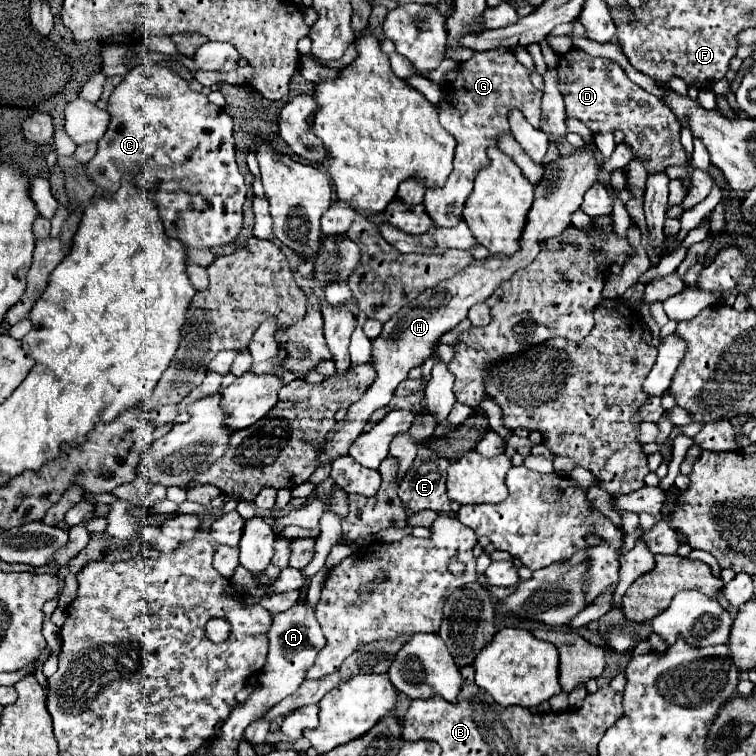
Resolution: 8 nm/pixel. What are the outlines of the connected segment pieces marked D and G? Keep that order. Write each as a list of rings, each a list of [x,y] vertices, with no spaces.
[[[570,48],[566,56],[562,56],[558,76],[566,114],[578,118],[594,134],[622,130],[634,154],[644,160],[646,172],[666,170],[672,164],[686,164],[686,152],[680,144],[680,124],[670,108],[658,96],[636,86],[614,60],[594,58],[580,48]]]
[[[494,48],[476,52],[468,62],[462,62],[458,78],[450,82],[450,88],[442,102],[438,104],[440,124],[456,138],[454,170],[442,188],[428,188],[424,194],[424,208],[436,226],[454,226],[463,218],[462,206],[472,194],[474,174],[486,168],[488,156],[486,148],[496,144],[500,132],[508,132],[508,110],[518,108],[530,120],[534,128],[540,128],[540,98],[542,92],[536,90],[528,78],[528,68],[522,66],[514,54],[506,48]]]

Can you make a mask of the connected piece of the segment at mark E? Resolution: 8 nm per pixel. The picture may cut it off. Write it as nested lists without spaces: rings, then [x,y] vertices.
[[[438,456],[430,460],[416,458],[400,484],[400,500],[414,512],[424,508],[434,512],[458,512],[460,504],[454,504],[446,494],[448,464],[446,458]]]

